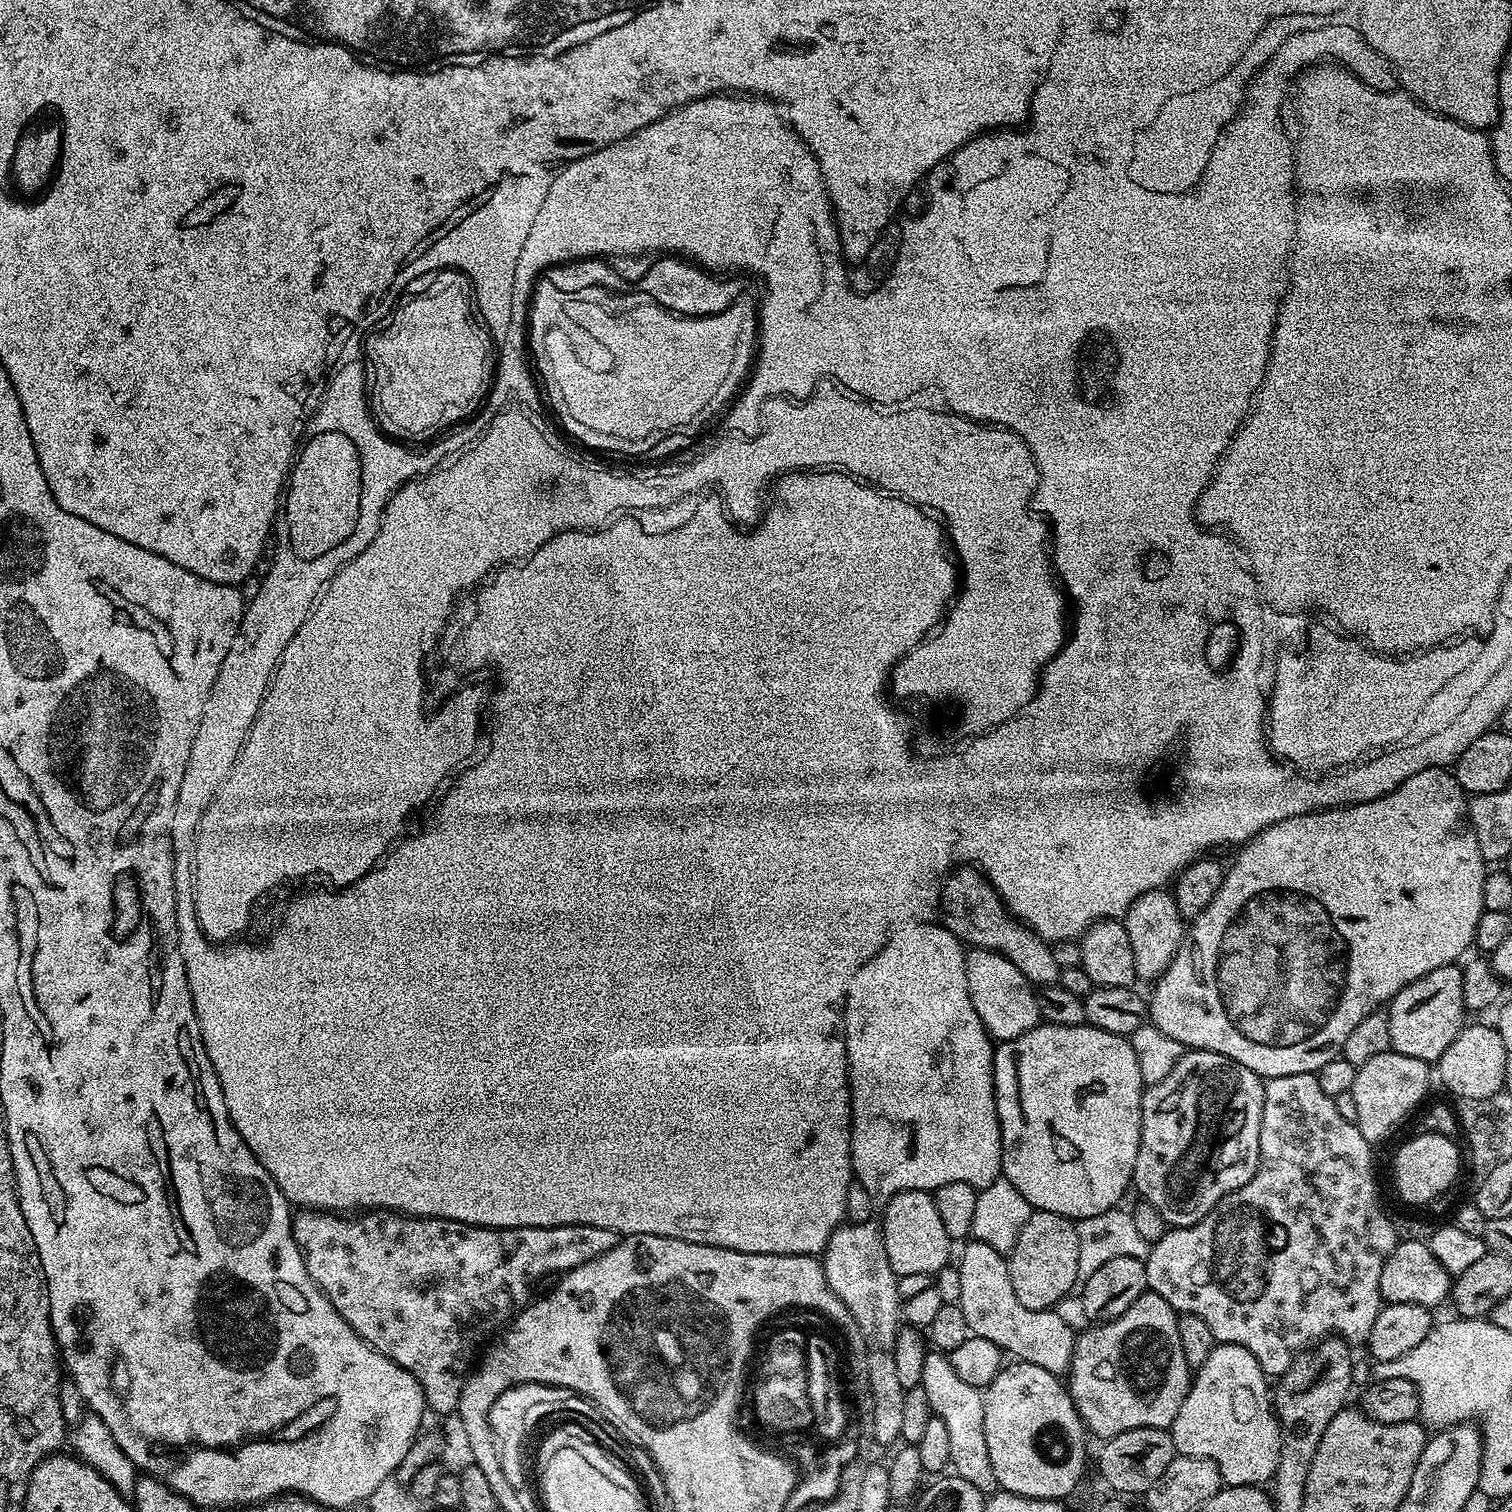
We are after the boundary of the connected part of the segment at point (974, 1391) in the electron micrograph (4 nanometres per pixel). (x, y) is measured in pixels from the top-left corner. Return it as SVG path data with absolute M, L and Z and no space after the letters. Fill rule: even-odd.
M937 1350L929 1351L925 1355L922 1362L922 1382L920 1387L926 1390L926 1398L932 1407L932 1414L940 1416L942 1421L946 1422L947 1433L950 1434L951 1471L957 1476L966 1478L966 1482L970 1482L970 1486L978 1486L978 1490L982 1493L991 1494L997 1491L998 1485L994 1474L994 1466L990 1466L990 1450L986 1450L984 1398L981 1389L970 1386L967 1382L962 1382L962 1378L958 1378L954 1366L950 1366L947 1355Z

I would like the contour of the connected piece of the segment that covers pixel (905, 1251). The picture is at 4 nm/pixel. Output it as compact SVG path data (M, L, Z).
M927 1189L902 1190L896 1193L884 1207L880 1225L886 1256L897 1277L935 1277L937 1272L949 1263L952 1241L946 1234L934 1197Z

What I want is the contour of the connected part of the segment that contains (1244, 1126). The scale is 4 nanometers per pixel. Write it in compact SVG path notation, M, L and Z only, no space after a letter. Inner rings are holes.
M1199 1050L1185 1051L1166 1078L1157 1084L1147 1085L1144 1090L1138 1162L1134 1166L1134 1174L1132 1175L1132 1184L1140 1191L1139 1199L1150 1202L1150 1206L1154 1206L1154 1210L1158 1210L1158 1214L1162 1214L1162 1218L1166 1218L1166 1222L1173 1228L1189 1228L1202 1218L1206 1218L1206 1214L1210 1214L1210 1210L1214 1210L1214 1206L1219 1200L1226 1198L1226 1194L1246 1186L1246 1182L1250 1182L1250 1178L1254 1178L1260 1165L1260 1127L1262 1126L1263 1105L1264 1080L1254 1070L1250 1070L1222 1054Z

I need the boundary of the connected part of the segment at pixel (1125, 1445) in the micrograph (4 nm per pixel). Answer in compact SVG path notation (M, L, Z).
M1167 1428L1122 1430L1122 1434L1111 1436L1099 1446L1101 1478L1112 1487L1113 1493L1123 1494L1128 1498L1148 1492L1150 1486L1154 1486L1154 1482L1162 1478L1166 1466L1170 1466L1170 1462L1178 1454L1172 1433Z

